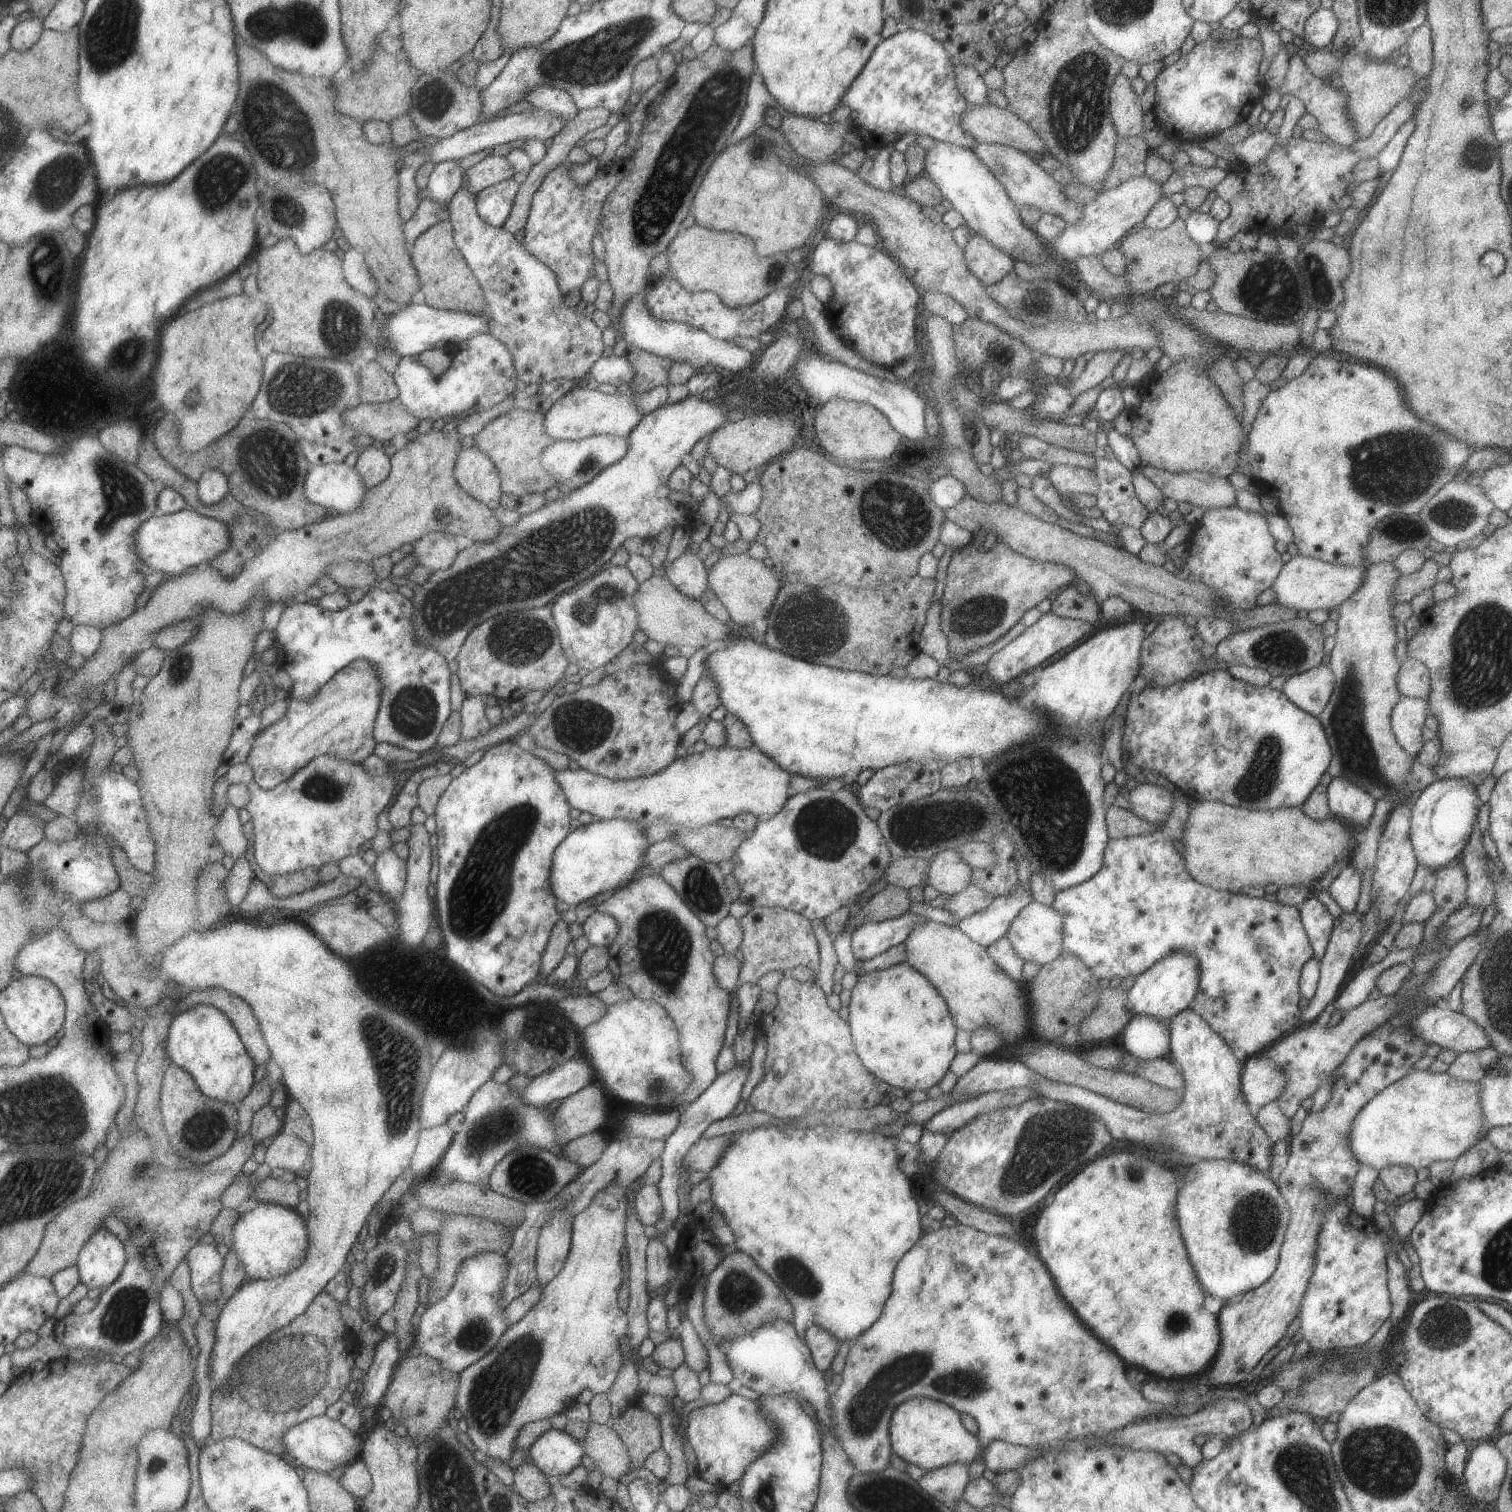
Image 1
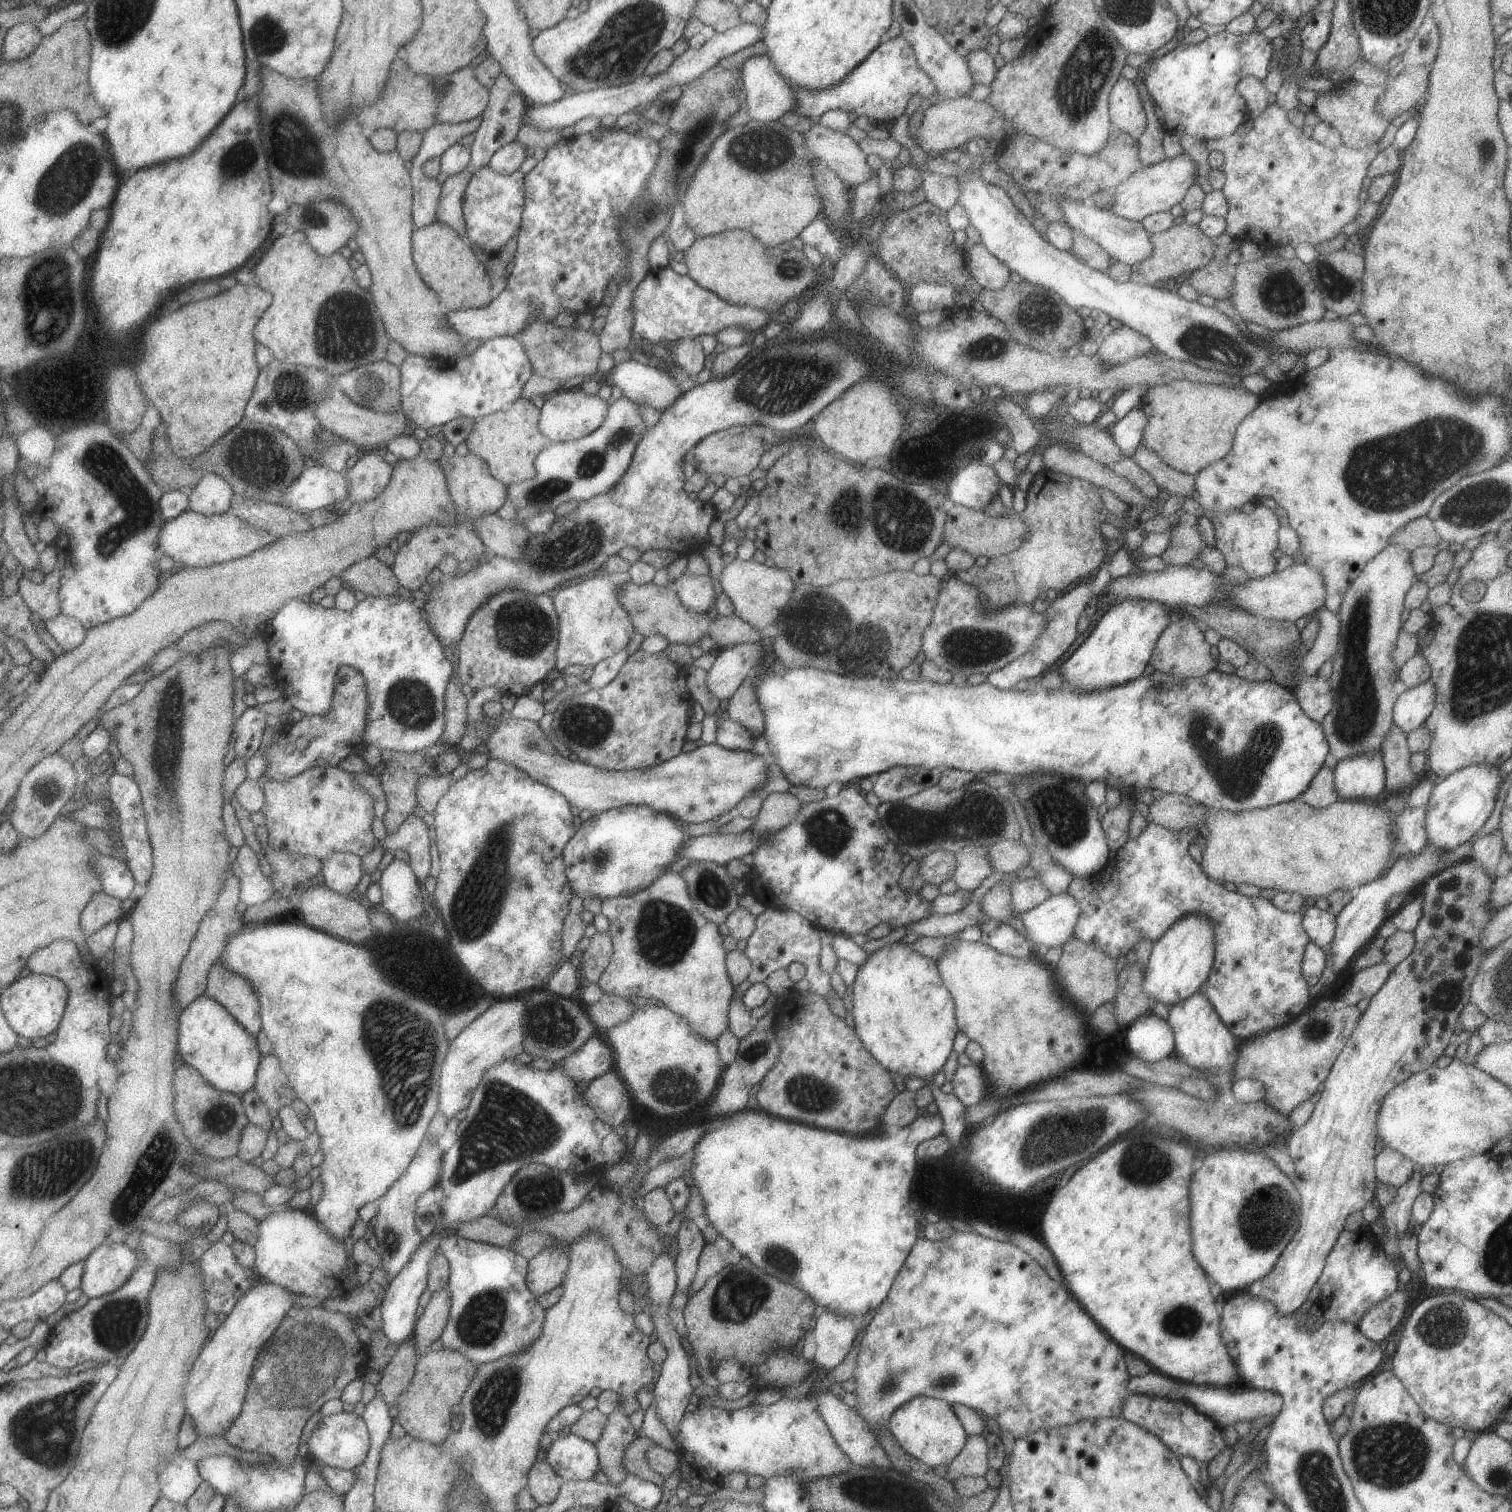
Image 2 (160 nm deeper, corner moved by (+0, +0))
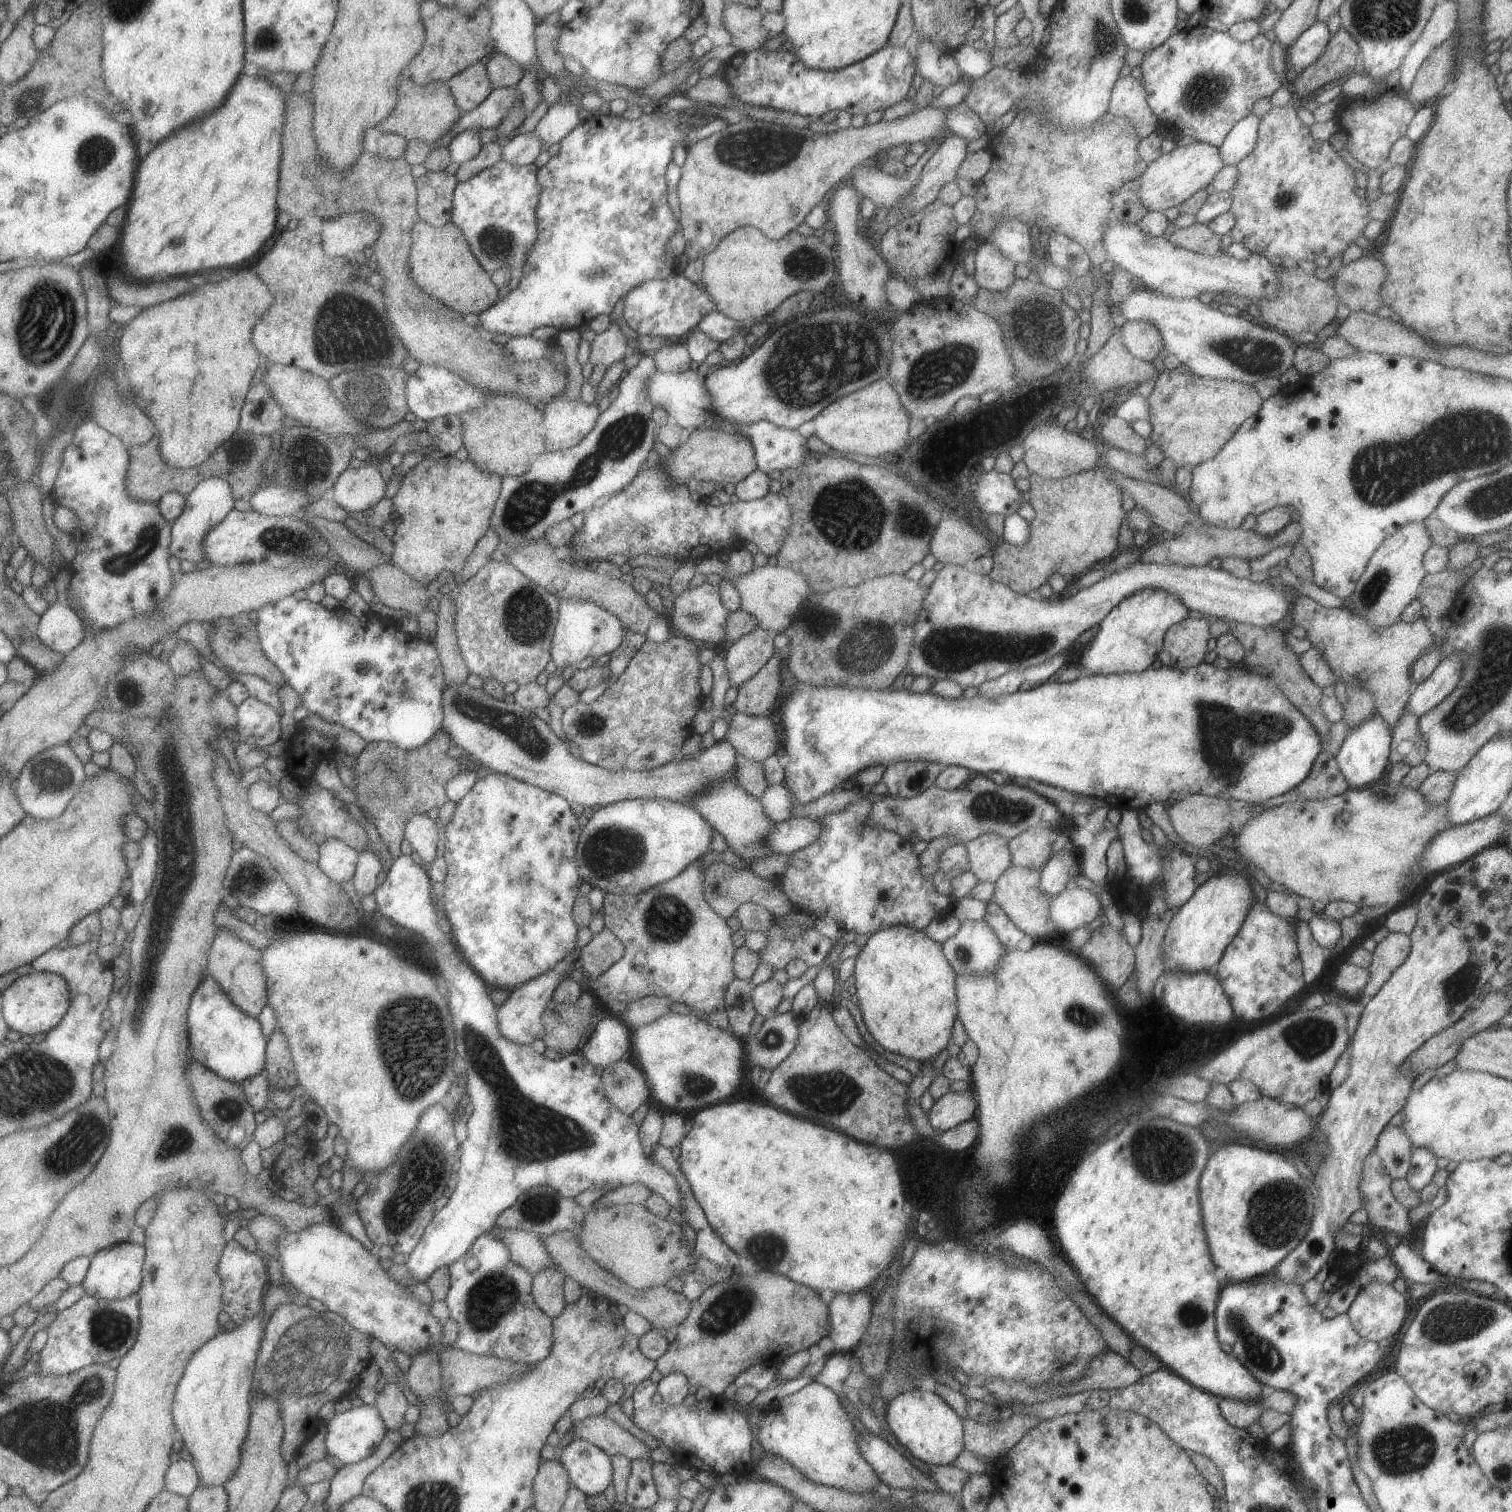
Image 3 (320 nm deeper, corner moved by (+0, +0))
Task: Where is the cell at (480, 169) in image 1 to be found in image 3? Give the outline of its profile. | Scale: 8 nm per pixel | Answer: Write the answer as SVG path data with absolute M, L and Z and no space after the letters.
M532 132L511 136L501 143L501 161L514 166L533 163L540 154L541 142Z

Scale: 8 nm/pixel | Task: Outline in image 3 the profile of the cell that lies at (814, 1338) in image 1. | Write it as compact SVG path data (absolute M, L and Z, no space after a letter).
M868 1289L835 1294L827 1304L829 1334L833 1353L851 1352L859 1343L869 1324L869 1314L874 1305Z

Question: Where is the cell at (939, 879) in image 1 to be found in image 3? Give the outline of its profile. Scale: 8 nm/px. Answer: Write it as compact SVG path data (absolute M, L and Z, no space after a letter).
M983 834L965 844L969 871L978 882L995 882L1011 865L1007 840L997 834Z

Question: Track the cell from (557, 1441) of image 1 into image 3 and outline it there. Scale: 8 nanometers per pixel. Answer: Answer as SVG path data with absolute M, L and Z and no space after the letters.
M581 1438L562 1443L557 1448L557 1460L565 1468L572 1486L586 1497L601 1494L612 1484L611 1460L603 1450Z

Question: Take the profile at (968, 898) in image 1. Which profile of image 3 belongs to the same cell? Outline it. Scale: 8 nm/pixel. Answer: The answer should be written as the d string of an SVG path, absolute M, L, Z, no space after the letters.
M1008 867L993 882L991 902L995 902L995 905L1003 910L1003 914L1017 926L1017 929L1024 934L1028 934L1033 940L1057 939L1054 935L1053 924L1047 918L1049 897L1037 888L1039 886L1039 876L1039 871L1029 870L1029 868Z

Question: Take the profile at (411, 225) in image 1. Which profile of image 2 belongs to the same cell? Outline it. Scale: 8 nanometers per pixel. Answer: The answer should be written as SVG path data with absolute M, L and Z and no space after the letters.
M464 169L448 176L442 183L442 193L438 202L438 222L446 224L465 237L465 225L462 215L462 194L464 193L470 172Z

